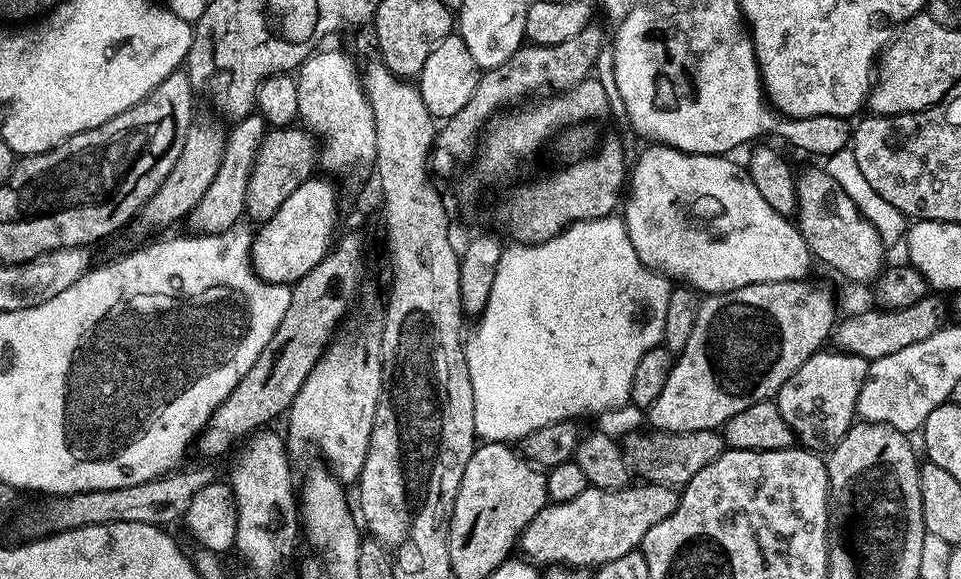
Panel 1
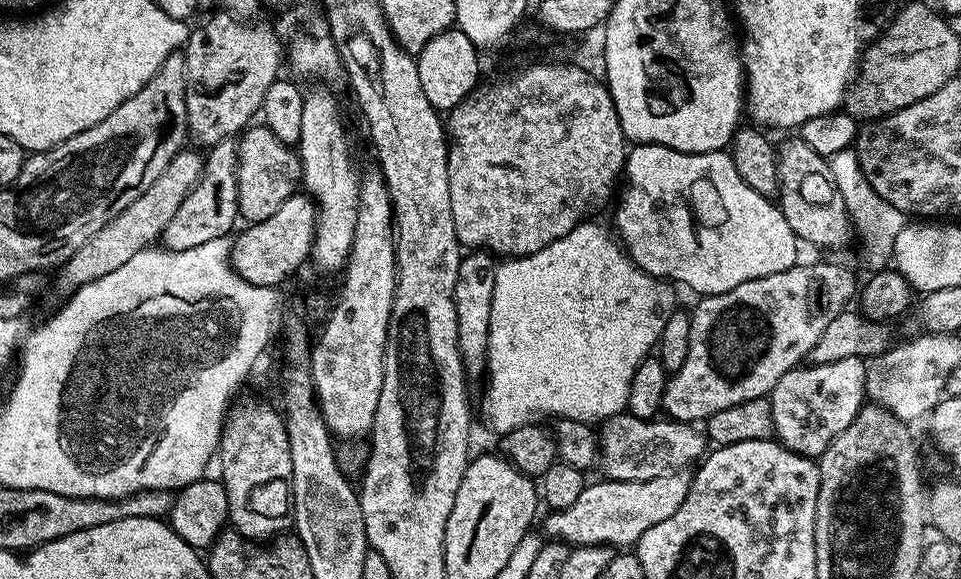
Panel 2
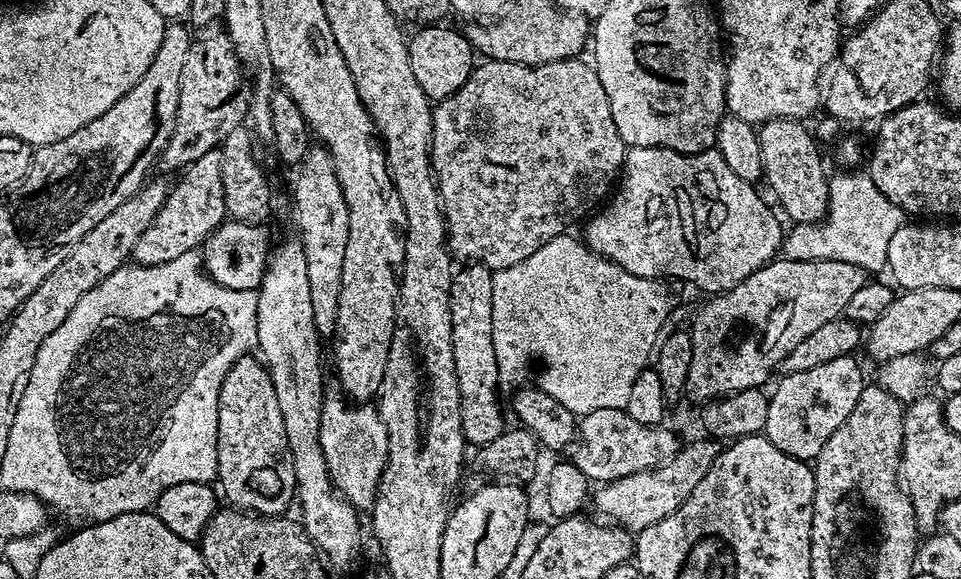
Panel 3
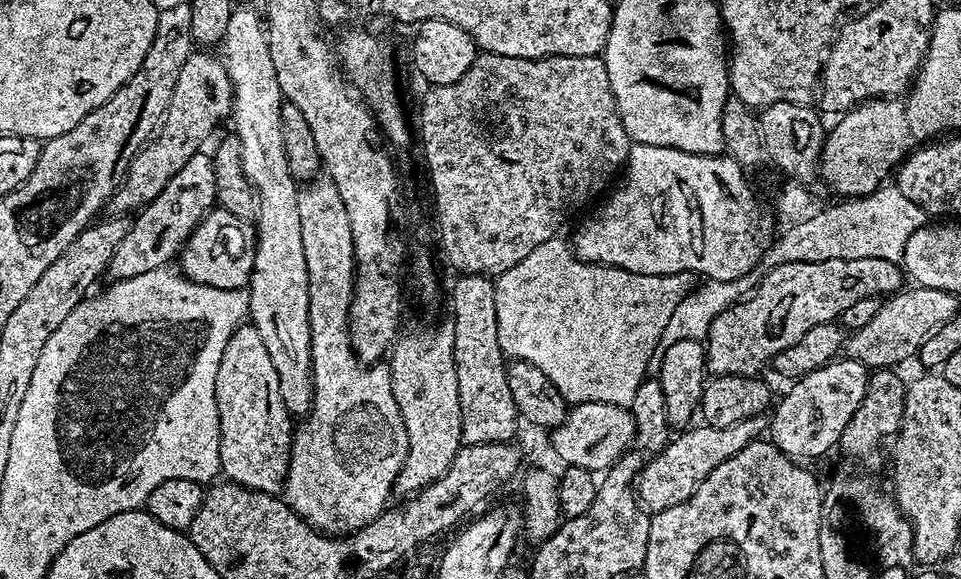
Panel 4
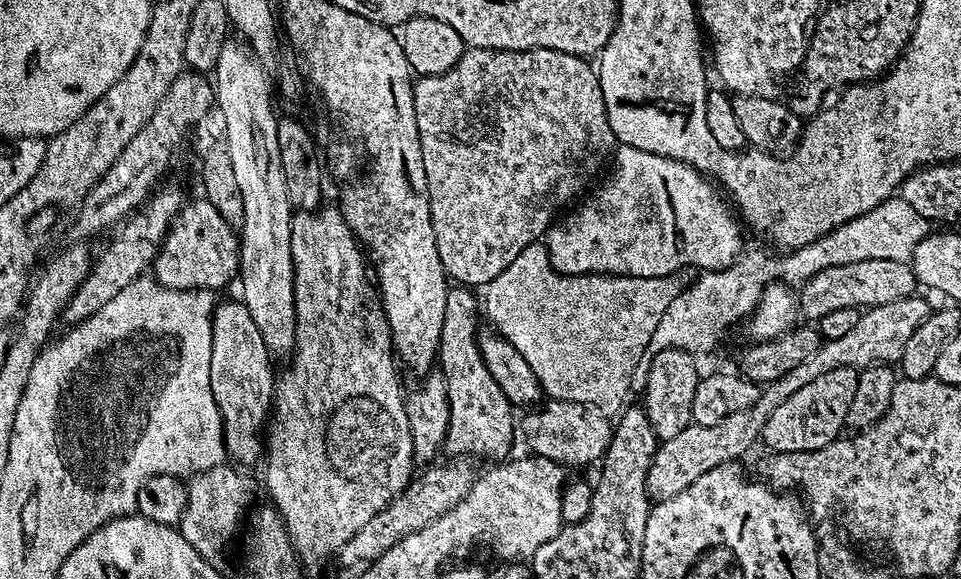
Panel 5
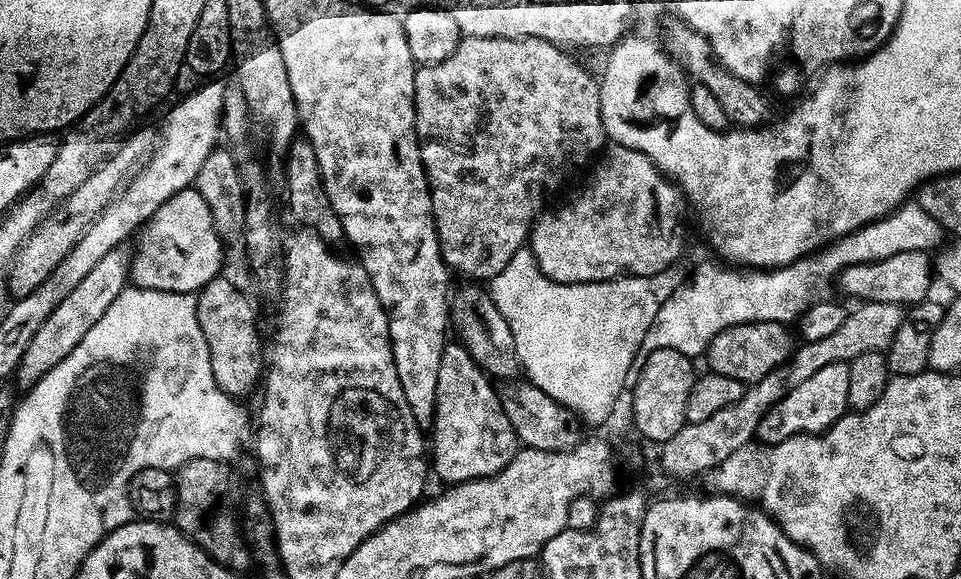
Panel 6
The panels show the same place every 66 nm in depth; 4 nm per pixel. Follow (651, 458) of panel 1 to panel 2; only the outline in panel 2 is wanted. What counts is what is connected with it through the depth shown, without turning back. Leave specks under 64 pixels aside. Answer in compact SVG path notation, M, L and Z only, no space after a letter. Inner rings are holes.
M631 414L609 416L598 428L598 464L609 480L649 480L662 478L695 465L705 455L706 436L699 427L671 418L643 420Z

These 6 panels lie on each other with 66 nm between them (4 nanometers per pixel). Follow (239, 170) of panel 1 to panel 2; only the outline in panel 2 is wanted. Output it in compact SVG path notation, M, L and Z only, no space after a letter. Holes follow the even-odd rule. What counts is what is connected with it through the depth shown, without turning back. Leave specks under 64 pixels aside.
M229 138L207 149L200 181L190 190L190 194L186 194L182 206L178 206L174 218L170 218L170 224L163 232L162 244L167 251L194 250L194 246L202 246L205 242L214 242L214 238L228 236L231 228L238 224L237 147L237 141Z

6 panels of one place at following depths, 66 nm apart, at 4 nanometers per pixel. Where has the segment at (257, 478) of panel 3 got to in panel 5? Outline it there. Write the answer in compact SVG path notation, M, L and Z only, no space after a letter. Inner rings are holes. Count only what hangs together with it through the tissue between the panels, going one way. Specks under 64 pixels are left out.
M239 299L228 300L225 304L217 303L212 322L210 390L214 394L214 402L218 406L220 416L224 420L224 444L227 455L240 466L252 464L262 456L261 433L269 423L276 395L277 377L274 372L272 376L272 363L274 363L273 357L269 353L266 342L262 342L262 334L258 334L258 326L254 326L254 318L250 318L250 310L246 310L244 303Z

